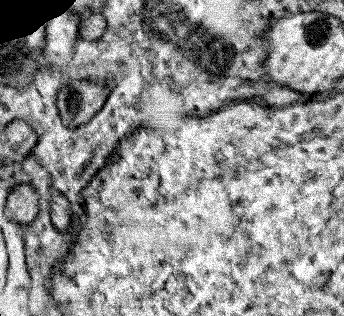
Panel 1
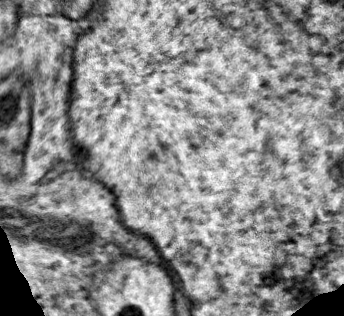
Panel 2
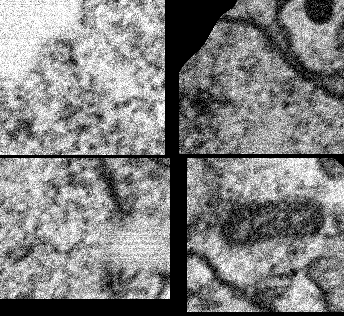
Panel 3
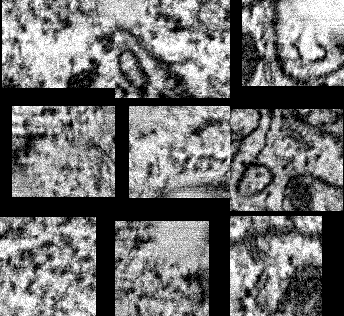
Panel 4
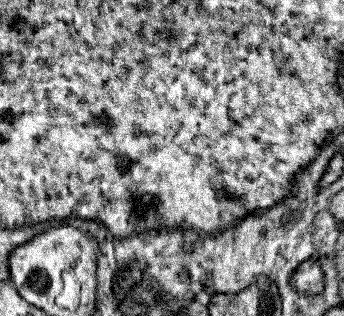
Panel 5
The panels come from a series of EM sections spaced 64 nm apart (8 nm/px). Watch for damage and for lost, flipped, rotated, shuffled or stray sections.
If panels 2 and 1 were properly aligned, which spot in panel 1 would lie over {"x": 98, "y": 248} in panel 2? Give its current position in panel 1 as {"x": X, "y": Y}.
{"x": 238, "y": 64}

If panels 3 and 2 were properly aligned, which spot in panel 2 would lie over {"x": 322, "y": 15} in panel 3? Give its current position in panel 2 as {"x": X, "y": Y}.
{"x": 129, "y": 311}

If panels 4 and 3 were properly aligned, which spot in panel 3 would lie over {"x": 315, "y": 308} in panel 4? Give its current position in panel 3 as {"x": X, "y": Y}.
{"x": 254, "y": 215}

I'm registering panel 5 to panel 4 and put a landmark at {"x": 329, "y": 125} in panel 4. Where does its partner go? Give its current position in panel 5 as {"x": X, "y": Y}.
{"x": 247, "y": 207}

